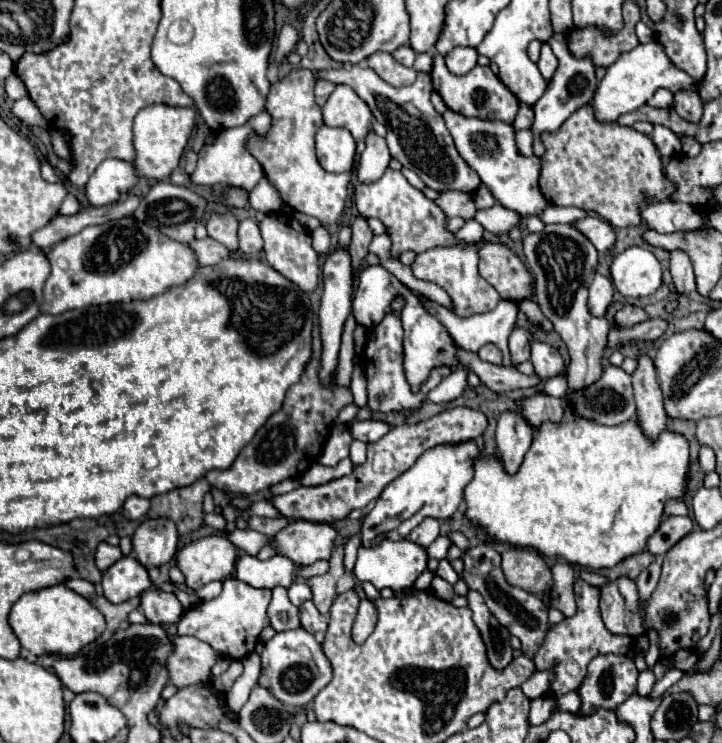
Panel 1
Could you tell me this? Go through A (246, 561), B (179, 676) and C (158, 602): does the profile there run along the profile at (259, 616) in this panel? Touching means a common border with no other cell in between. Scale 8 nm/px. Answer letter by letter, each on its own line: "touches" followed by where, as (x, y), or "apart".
A: touches (252, 585)
B: touches (201, 640)
C: touches (180, 618)

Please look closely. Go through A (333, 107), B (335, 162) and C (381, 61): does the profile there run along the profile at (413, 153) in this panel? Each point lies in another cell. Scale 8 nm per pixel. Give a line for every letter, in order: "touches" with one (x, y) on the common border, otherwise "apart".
A: touches (359, 97)
B: apart
C: touches (386, 81)

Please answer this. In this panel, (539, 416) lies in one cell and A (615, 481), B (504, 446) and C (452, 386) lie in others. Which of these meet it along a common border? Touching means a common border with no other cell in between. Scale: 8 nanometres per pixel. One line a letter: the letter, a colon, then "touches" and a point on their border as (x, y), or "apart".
A: touches (550, 421)
B: touches (526, 420)
C: apart

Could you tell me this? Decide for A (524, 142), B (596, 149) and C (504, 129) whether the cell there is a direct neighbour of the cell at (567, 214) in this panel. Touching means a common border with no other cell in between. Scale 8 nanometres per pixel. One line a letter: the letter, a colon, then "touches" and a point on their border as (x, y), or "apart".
A: apart
B: touches (570, 205)
C: touches (544, 209)

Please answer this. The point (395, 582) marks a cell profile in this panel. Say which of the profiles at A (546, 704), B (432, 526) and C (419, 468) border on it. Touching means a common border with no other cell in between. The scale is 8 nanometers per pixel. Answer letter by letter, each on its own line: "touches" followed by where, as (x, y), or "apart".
A: apart
B: touches (416, 543)
C: touches (383, 539)

